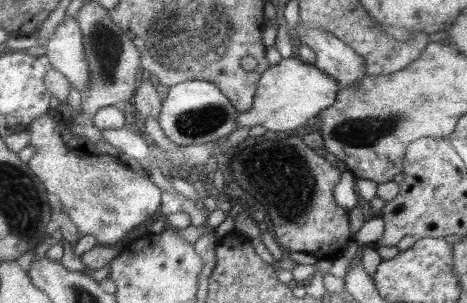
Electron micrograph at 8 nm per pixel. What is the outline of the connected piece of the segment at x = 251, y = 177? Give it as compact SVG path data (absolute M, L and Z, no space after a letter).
M299 137L265 140L243 150L239 148L235 154L229 154L231 178L265 206L278 246L288 252L311 254L316 260L332 261L339 256L352 241L347 212L333 199L333 187L342 173L307 148Z

